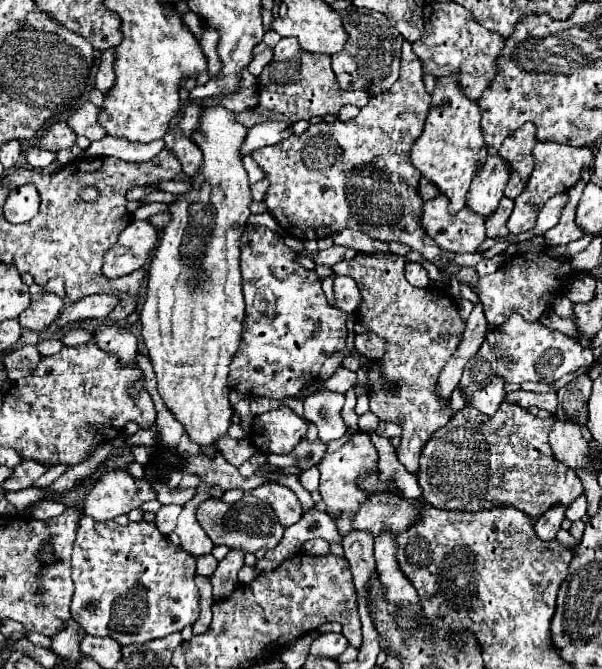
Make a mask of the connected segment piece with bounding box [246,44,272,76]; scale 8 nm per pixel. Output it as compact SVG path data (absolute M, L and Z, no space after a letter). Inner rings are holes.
M258 44L258 46L254 48L254 58L252 58L252 62L250 62L246 68L248 68L254 76L260 76L262 68L264 68L270 60L272 60L272 48L266 46L266 44Z

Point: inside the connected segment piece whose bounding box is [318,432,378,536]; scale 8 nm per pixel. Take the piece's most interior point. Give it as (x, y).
(358, 458)

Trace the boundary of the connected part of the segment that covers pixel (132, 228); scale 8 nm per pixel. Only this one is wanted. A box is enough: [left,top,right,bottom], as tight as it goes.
[102,220,160,278]

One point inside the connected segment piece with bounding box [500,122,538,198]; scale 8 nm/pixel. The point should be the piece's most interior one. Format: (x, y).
(517, 148)

